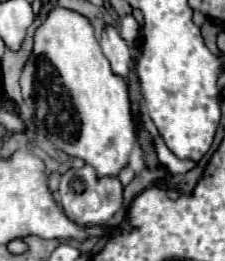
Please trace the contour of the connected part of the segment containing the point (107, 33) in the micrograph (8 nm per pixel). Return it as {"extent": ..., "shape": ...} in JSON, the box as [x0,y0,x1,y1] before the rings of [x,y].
{"extent":[100,25,130,77],"shape":[[[106,25],[102,29],[102,39],[100,39],[100,47],[106,55],[106,59],[112,65],[112,71],[116,75],[126,77],[130,71],[130,47],[128,43],[120,37],[120,31],[114,25]]]}

